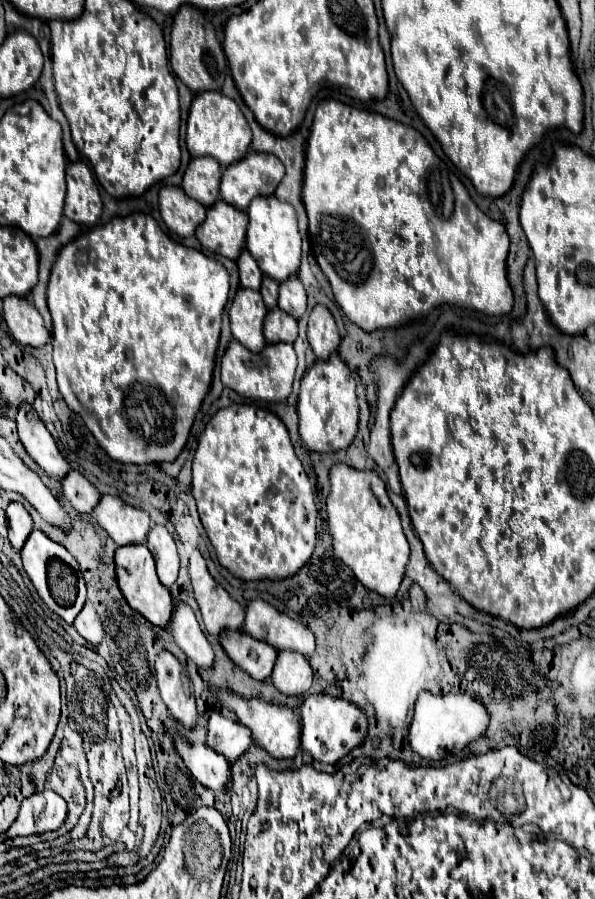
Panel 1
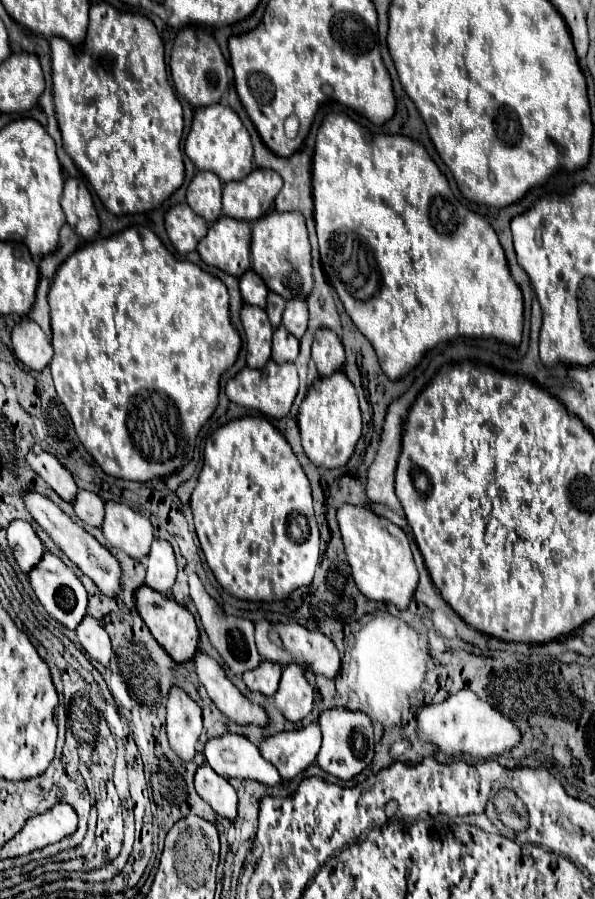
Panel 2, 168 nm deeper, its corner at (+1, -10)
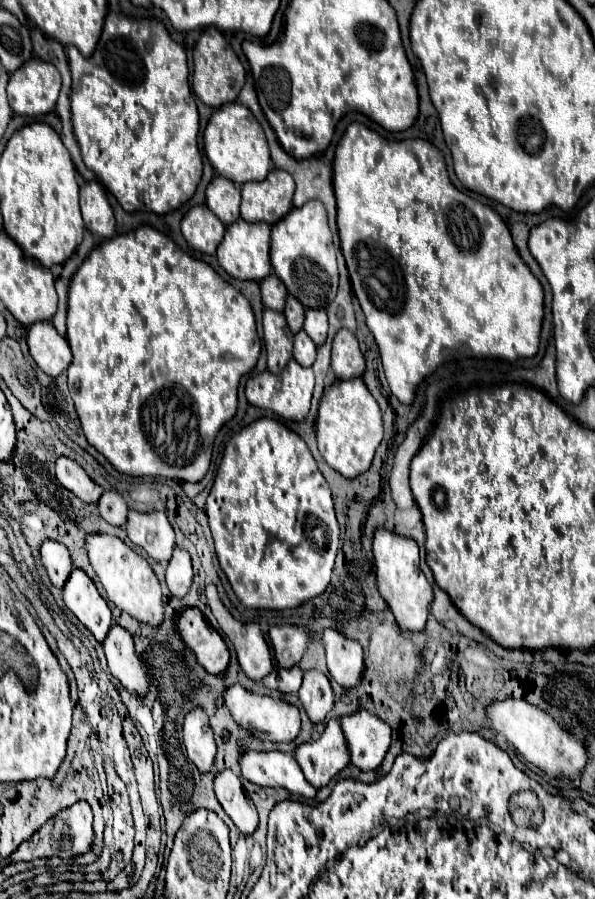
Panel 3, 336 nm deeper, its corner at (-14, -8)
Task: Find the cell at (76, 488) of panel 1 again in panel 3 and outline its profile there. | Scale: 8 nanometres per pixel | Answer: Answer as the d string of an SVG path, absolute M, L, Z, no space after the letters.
M115 491L103 493L99 503L97 503L97 507L99 507L99 515L107 523L111 523L111 525L125 525L129 507L127 507L125 499L119 493L115 493Z

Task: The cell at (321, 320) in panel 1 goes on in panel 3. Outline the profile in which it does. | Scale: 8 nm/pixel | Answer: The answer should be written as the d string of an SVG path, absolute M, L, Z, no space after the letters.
M339 329L333 339L331 369L335 371L337 379L361 377L365 371L365 359L359 349L359 343L355 335L347 329Z

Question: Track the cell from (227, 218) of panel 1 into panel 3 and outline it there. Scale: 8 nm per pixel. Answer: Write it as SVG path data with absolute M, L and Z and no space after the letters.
M237 219L227 227L223 241L217 247L219 265L235 279L253 279L261 281L271 273L269 263L269 233L271 227L267 223L247 223L245 219Z

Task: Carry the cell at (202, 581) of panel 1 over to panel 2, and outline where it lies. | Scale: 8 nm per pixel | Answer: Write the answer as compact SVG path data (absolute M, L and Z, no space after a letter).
M196 573L190 575L190 597L198 609L204 631L208 633L214 649L222 655L222 659L226 661L230 671L234 675L242 675L246 671L256 669L262 663L262 657L258 655L256 645L254 645L254 623L248 619L240 619L240 617L226 617L224 611L220 609L220 605L206 593L206 589L204 589L204 585Z

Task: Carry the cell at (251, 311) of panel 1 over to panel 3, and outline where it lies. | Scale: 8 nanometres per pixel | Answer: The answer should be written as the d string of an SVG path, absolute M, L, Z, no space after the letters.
M267 307L263 309L263 337L267 347L267 369L271 373L283 371L287 361L291 359L293 335L281 311L271 311Z

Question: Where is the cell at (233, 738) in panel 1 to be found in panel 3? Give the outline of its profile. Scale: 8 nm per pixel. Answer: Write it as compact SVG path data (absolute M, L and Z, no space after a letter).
M241 751L239 753L239 769L245 779L249 779L255 785L261 787L285 787L293 795L303 795L303 797L315 797L315 789L307 783L301 767L297 765L295 757L291 753L281 753L281 751Z

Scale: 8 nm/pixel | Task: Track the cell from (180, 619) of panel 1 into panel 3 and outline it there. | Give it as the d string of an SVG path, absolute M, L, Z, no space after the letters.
M239 683L227 687L223 697L225 697L225 705L229 707L235 723L241 725L243 729L251 731L261 741L293 741L301 729L299 709L295 705L285 703L283 699L273 699L269 695L267 697L255 697L255 693L241 687Z

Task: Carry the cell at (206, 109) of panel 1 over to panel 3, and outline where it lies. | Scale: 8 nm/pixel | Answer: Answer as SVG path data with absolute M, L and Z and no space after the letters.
M227 103L219 107L213 117L207 123L207 129L203 133L203 149L207 159L211 161L213 169L217 175L223 175L231 179L233 183L247 183L247 181L259 181L265 179L269 169L271 169L271 159L269 159L269 147L265 133L253 113L241 105L241 103Z

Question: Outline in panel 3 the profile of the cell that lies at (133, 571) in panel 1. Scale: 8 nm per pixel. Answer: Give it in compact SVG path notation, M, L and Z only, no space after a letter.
M187 607L183 609L183 613L175 615L175 627L179 627L179 637L183 639L183 645L187 645L189 651L195 653L197 661L203 665L203 669L207 673L221 673L227 663L229 663L229 651L225 641L221 639L221 635L211 627L211 623L207 621L207 617L197 609L197 607Z

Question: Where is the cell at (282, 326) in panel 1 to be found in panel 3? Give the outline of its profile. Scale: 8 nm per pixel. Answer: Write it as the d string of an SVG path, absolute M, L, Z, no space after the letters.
M305 331L295 333L295 341L293 341L293 359L303 365L303 367L311 367L315 361L315 351L317 345L311 341L311 337Z

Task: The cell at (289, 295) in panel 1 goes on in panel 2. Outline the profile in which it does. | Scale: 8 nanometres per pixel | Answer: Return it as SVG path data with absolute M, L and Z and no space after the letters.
M288 301L282 317L282 325L296 337L302 339L308 327L308 307L304 301Z

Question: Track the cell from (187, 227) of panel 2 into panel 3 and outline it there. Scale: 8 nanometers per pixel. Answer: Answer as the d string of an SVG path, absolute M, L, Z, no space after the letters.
M197 205L183 217L181 231L191 249L213 255L225 235L225 225L219 223L205 205Z

